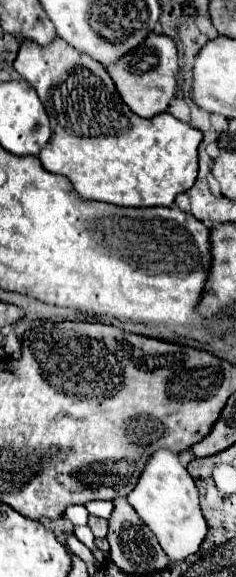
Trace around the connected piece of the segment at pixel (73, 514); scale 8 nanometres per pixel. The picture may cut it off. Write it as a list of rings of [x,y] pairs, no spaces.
[[[69,506],[65,510],[65,518],[69,518],[75,526],[81,526],[81,524],[87,524],[87,518],[89,518],[89,512],[85,506]]]

